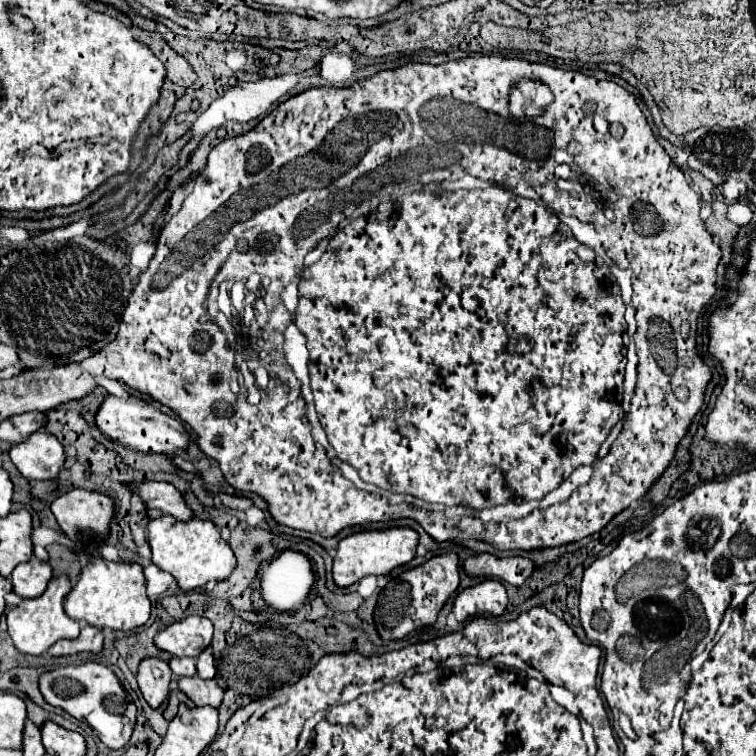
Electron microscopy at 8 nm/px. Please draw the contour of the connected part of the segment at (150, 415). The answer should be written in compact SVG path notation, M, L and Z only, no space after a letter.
M106 394L96 412L96 426L104 436L124 444L130 450L138 450L138 452L158 452L158 454L170 456L176 450L184 450L190 442L186 428L180 420L160 412L152 404L134 402L130 396L118 398L118 396Z

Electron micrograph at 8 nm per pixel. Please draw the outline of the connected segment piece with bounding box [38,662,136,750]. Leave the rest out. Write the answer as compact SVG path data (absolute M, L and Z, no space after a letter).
M86 662L80 666L60 666L56 670L40 674L38 686L40 694L50 706L62 708L64 712L78 720L86 720L92 726L94 734L108 748L120 750L128 744L132 728L136 724L136 706L128 702L120 680L108 666L96 662Z

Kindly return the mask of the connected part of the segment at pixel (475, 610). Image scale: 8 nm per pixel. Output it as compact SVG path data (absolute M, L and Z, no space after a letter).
M482 580L480 584L462 590L452 606L452 612L458 622L464 622L472 616L492 614L502 616L508 604L506 588L498 580Z

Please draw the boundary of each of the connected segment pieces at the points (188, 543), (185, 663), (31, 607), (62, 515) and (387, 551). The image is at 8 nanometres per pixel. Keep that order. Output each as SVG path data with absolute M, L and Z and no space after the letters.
M172 516L150 520L148 522L148 544L152 548L152 562L160 570L172 574L182 590L200 588L210 580L226 580L226 576L230 576L230 572L234 570L234 552L230 552L228 542L220 538L220 530L210 520L200 520L198 516L196 520L190 520L190 522L180 522L180 520L174 520Z
M172 658L170 660L170 670L176 678L184 678L184 676L194 676L196 668L194 668L194 658Z
M56 576L50 580L46 592L38 598L32 600L22 600L14 610L8 612L8 634L12 636L14 646L22 652L22 654L32 654L32 656L40 656L44 654L56 640L60 638L76 638L80 632L80 624L70 620L62 608L64 598L68 596L68 592L72 590L72 582L66 576Z
M76 488L76 490L70 490L62 496L58 496L52 502L52 514L56 516L60 530L76 544L76 546L72 546L72 552L78 556L82 552L90 552L90 558L94 558L94 552L98 552L98 548L106 542L106 538L110 534L110 522L116 514L116 502L108 494Z
M388 528L388 530L368 530L350 534L338 544L338 552L334 556L332 576L338 588L348 588L360 582L364 576L384 576L396 566L408 564L416 556L418 534L412 528Z

